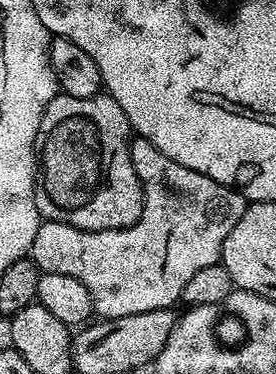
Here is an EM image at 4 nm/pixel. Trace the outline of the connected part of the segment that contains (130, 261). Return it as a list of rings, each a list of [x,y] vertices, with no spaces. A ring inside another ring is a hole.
[[[132,136],[131,162],[143,182],[143,210],[137,223],[124,229],[94,233],[69,223],[44,220],[33,238],[29,254],[40,271],[73,275],[73,279],[85,283],[93,299],[94,312],[103,319],[172,308],[197,271],[220,264],[225,239],[229,239],[229,231],[237,227],[237,219],[241,219],[249,204],[247,198],[231,186],[217,183],[217,179],[209,179],[209,175],[201,175],[201,171],[181,167],[181,163],[169,159],[169,155],[157,151],[148,137]]]

